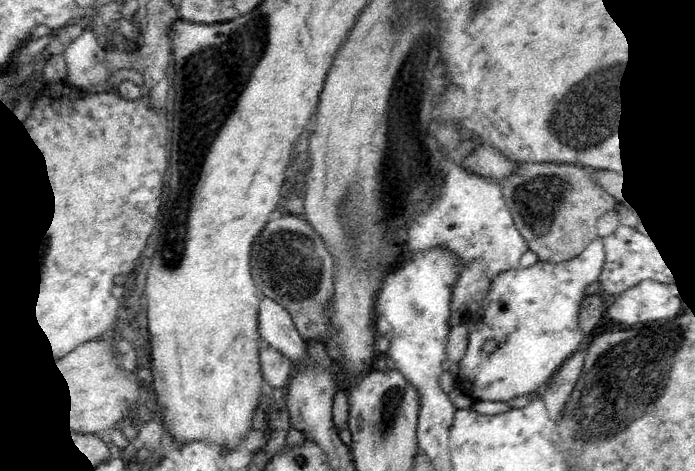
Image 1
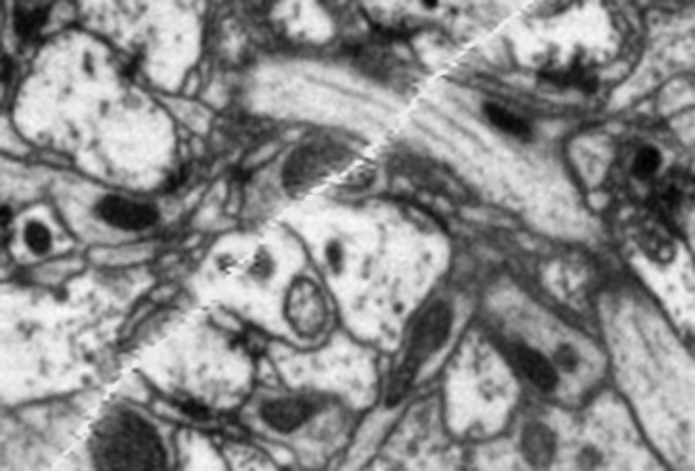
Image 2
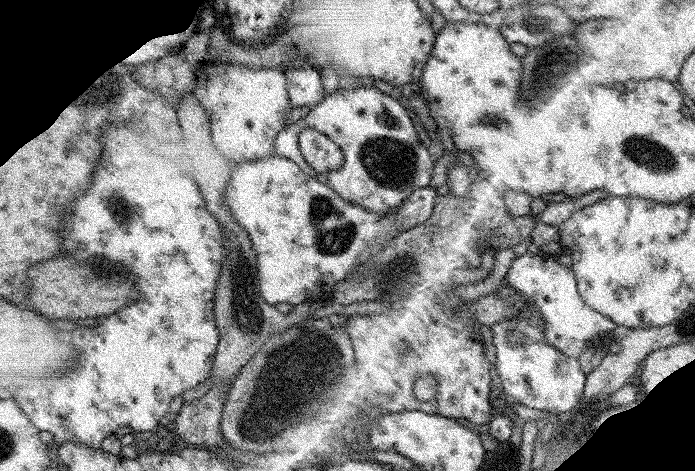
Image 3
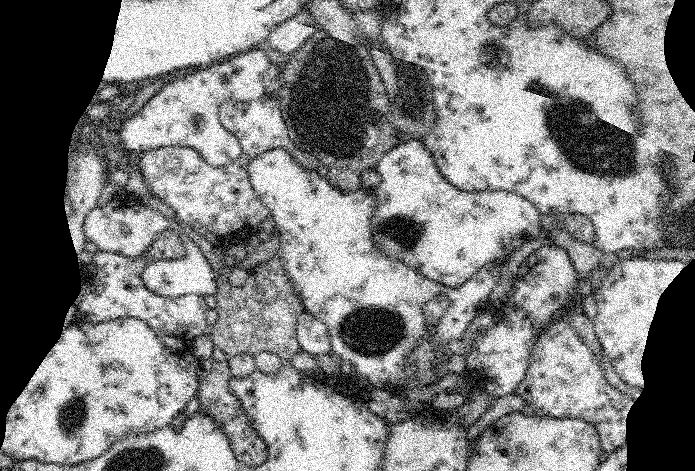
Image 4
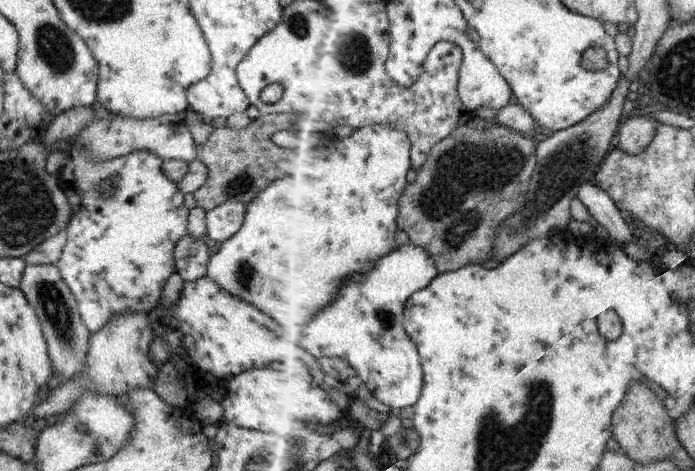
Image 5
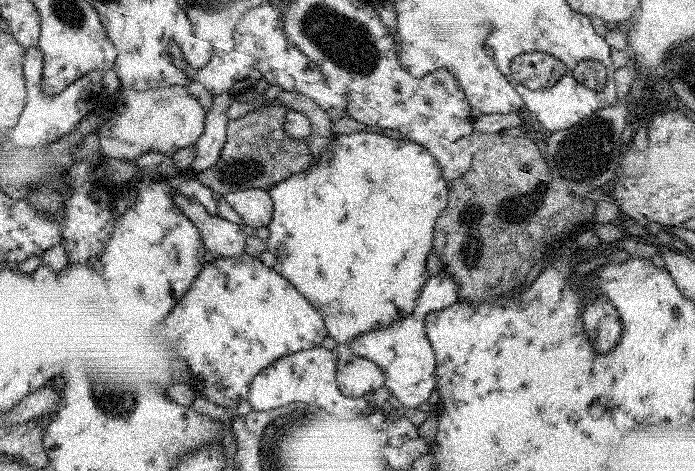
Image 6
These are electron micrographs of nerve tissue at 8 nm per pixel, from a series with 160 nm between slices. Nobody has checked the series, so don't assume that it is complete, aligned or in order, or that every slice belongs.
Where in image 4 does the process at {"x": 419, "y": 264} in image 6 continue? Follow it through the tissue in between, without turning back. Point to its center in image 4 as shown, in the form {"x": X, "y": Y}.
{"x": 373, "y": 305}

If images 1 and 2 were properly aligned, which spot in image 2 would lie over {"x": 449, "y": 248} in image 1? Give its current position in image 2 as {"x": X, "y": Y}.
{"x": 309, "y": 316}

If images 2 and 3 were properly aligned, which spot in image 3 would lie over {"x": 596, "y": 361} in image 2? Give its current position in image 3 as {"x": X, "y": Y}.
{"x": 84, "y": 310}

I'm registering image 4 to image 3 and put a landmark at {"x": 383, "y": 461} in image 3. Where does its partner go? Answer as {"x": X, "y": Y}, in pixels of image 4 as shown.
{"x": 223, "y": 65}

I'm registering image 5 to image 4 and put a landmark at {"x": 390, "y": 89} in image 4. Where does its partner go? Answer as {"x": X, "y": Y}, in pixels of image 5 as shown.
{"x": 489, "y": 224}

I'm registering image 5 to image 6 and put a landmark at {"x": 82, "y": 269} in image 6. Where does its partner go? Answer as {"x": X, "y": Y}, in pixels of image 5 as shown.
{"x": 50, "y": 275}

